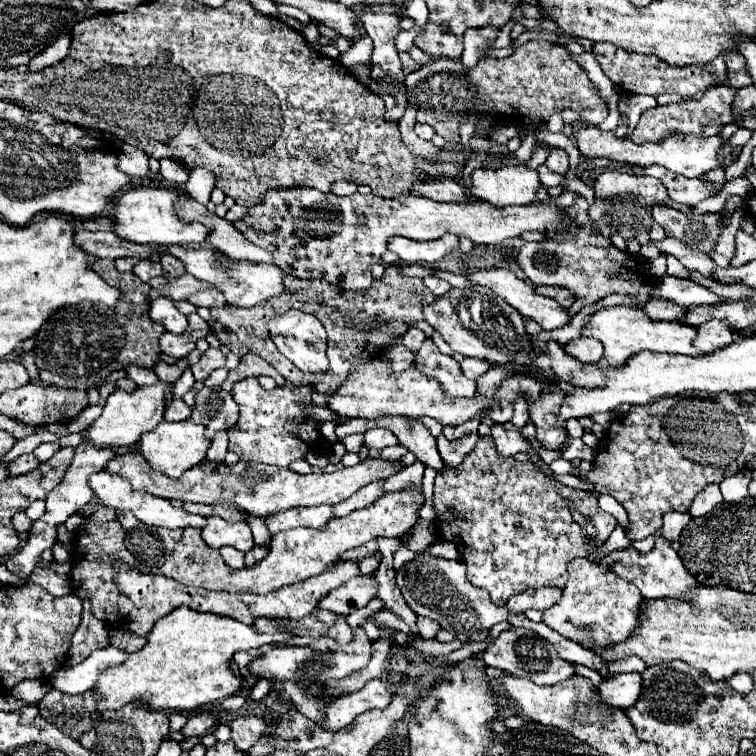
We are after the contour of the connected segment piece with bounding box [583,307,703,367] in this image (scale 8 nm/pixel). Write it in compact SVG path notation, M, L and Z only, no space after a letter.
M609 307L597 311L591 321L585 325L583 335L595 337L605 347L605 361L609 367L623 367L625 359L637 355L639 351L659 351L659 353L679 353L689 357L701 357L703 353L693 347L697 329L683 325L681 321L651 321L637 307Z

